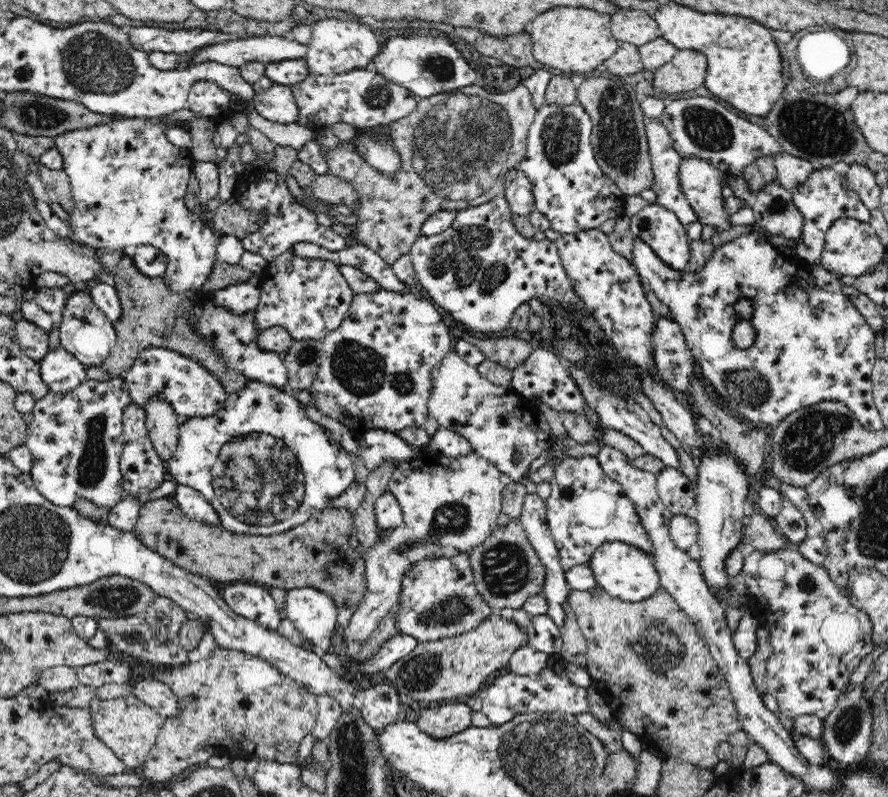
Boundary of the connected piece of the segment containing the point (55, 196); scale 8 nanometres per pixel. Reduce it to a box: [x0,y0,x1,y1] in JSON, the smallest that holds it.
[39,166,75,215]

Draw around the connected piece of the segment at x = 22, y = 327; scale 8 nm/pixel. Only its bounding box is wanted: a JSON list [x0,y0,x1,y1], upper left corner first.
[16,317,49,361]

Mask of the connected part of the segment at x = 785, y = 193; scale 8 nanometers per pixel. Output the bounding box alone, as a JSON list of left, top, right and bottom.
[751,182,804,240]

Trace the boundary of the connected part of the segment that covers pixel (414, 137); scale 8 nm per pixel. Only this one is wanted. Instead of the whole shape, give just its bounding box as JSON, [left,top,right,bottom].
[321,84,537,266]

